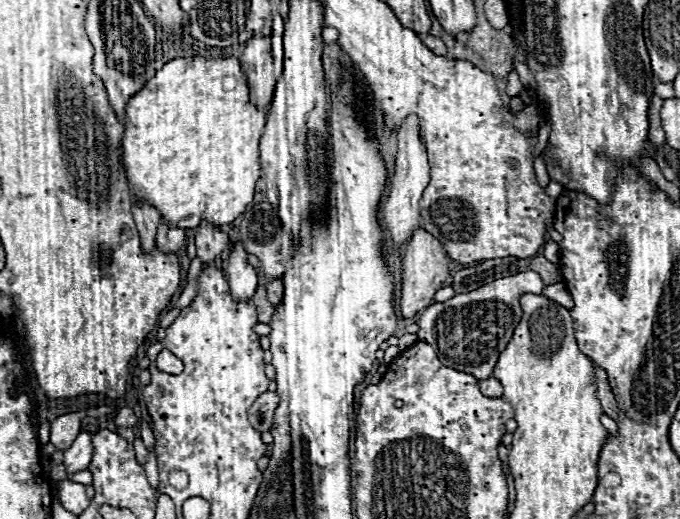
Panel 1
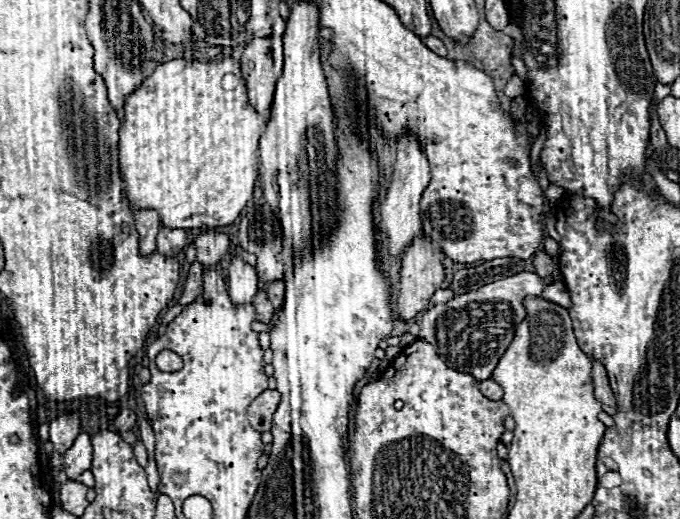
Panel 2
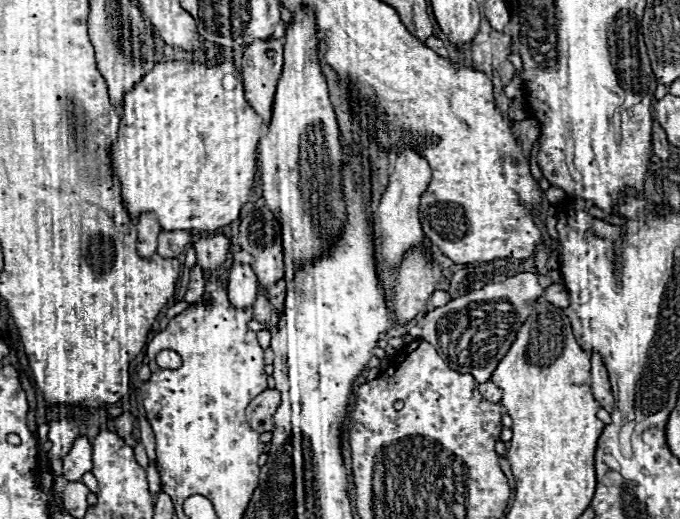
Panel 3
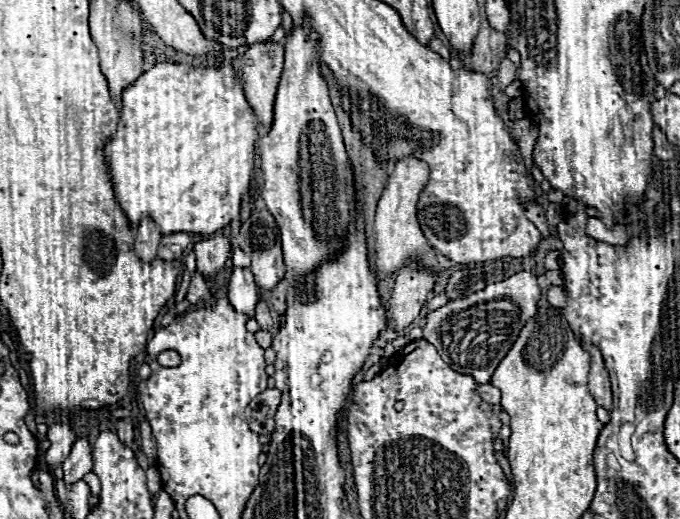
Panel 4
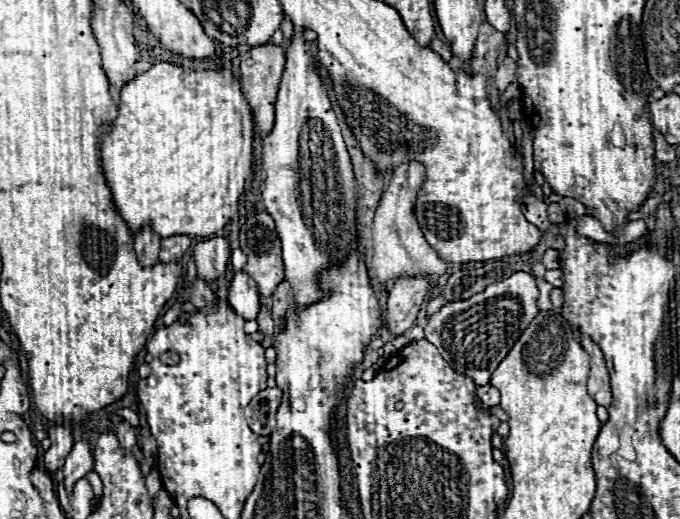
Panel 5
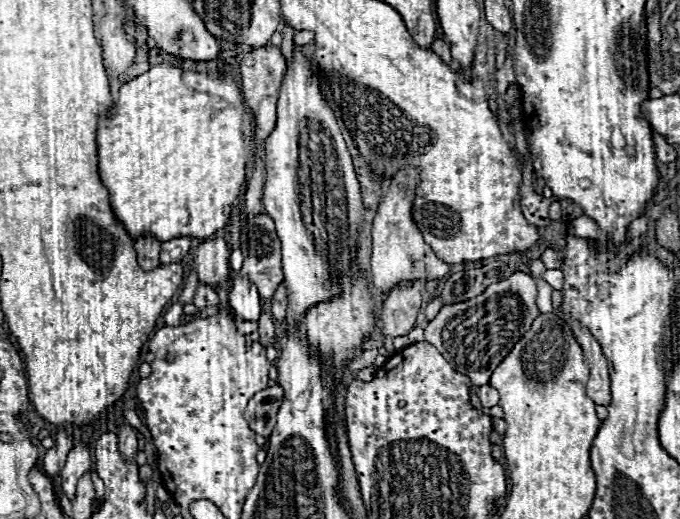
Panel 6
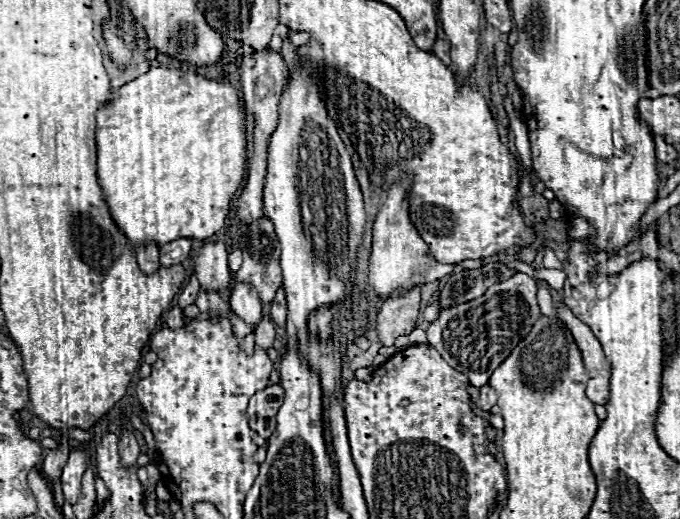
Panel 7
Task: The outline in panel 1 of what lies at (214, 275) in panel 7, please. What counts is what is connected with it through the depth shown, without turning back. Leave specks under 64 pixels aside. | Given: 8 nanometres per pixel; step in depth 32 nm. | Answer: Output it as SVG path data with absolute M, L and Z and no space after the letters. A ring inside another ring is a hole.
M202 224L198 226L196 234L196 248L198 248L198 258L204 264L212 264L216 258L222 256L222 252L230 246L228 234L220 232L216 226Z

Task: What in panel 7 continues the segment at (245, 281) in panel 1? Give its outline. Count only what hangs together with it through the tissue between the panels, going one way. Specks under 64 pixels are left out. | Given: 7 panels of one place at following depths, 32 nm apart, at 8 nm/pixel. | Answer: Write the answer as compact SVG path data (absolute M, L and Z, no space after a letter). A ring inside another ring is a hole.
M236 284L230 296L230 308L234 310L234 314L250 324L252 328L256 328L262 320L262 302L256 296L256 290L248 284Z

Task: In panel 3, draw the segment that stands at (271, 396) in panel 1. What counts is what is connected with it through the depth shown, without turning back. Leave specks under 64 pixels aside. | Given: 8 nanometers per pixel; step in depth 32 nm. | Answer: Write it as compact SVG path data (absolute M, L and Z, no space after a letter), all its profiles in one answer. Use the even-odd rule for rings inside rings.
M268 388L260 396L256 396L252 400L252 404L248 404L248 408L246 408L246 418L252 426L252 430L256 430L258 434L272 432L272 428L274 428L272 416L274 416L278 404L280 404L280 392L276 388L272 388L272 390Z

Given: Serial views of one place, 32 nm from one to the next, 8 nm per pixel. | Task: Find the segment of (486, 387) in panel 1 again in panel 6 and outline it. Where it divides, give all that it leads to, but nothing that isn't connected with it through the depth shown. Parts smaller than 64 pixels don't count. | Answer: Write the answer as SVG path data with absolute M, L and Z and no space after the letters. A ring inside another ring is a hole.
M488 384L478 388L478 398L480 398L482 408L492 408L492 406L498 404L498 392L492 386L488 386Z

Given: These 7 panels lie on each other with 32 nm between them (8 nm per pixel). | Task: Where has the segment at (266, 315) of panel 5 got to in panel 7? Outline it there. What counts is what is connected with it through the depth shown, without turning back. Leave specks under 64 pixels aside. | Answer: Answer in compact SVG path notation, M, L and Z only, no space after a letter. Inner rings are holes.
M268 316L262 318L262 322L260 322L260 326L256 328L254 334L256 334L256 344L258 344L262 350L272 348L274 338L276 338L276 332L274 332L274 324L270 322Z

